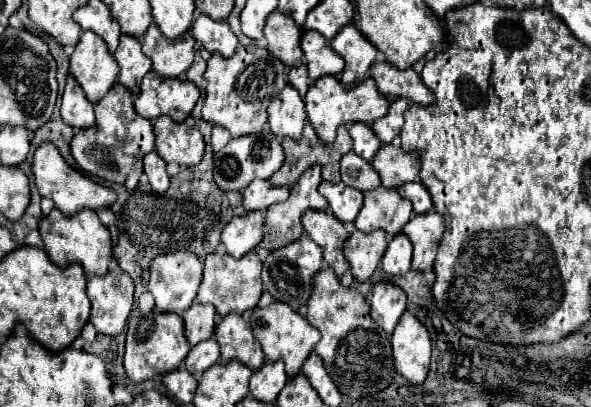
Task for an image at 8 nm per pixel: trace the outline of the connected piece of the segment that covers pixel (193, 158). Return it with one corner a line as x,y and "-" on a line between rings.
160,116
154,120
156,152
166,162
176,162
180,166
196,166
204,156
204,138
198,128
190,128
184,122
174,122
172,118

